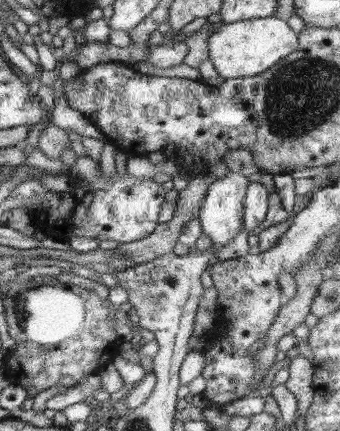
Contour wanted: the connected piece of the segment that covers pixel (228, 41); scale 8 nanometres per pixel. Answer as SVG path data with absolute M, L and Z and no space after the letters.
M277 17L246 19L224 24L212 32L208 39L208 58L219 76L233 80L262 75L297 48L298 34L286 21Z

